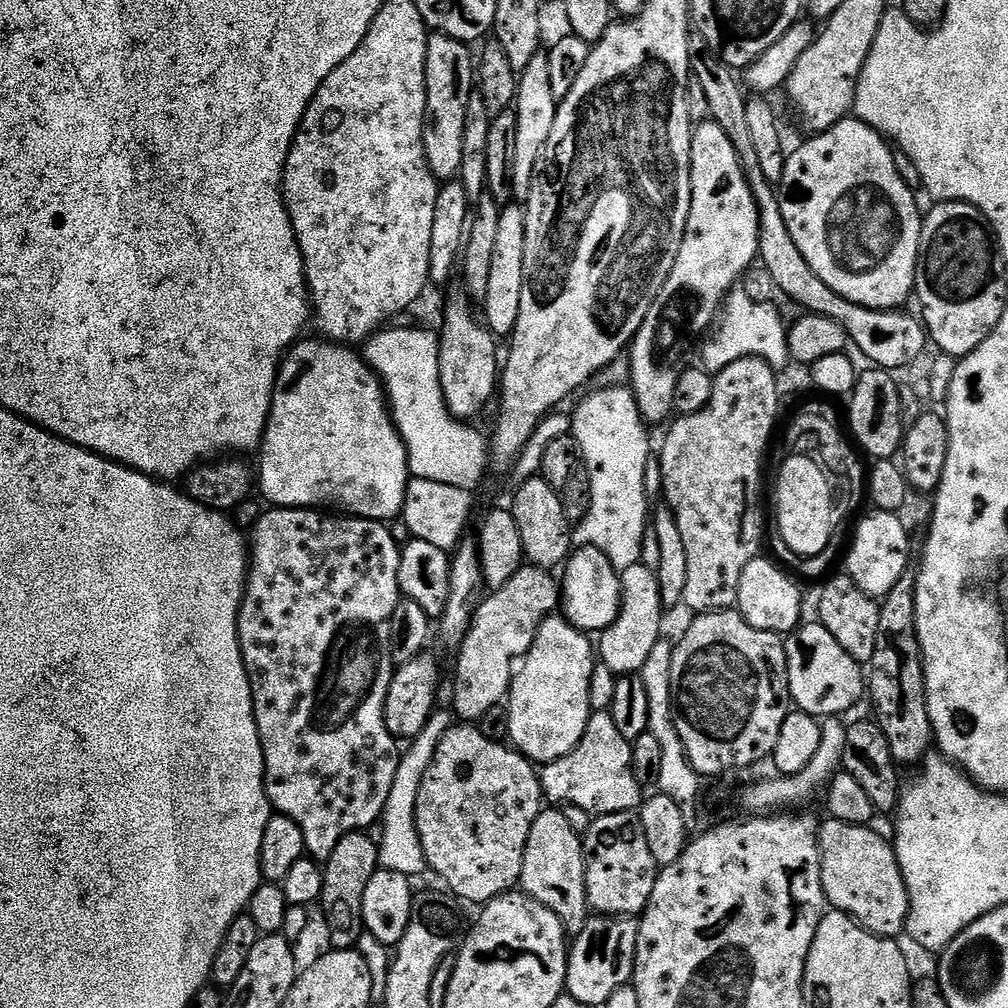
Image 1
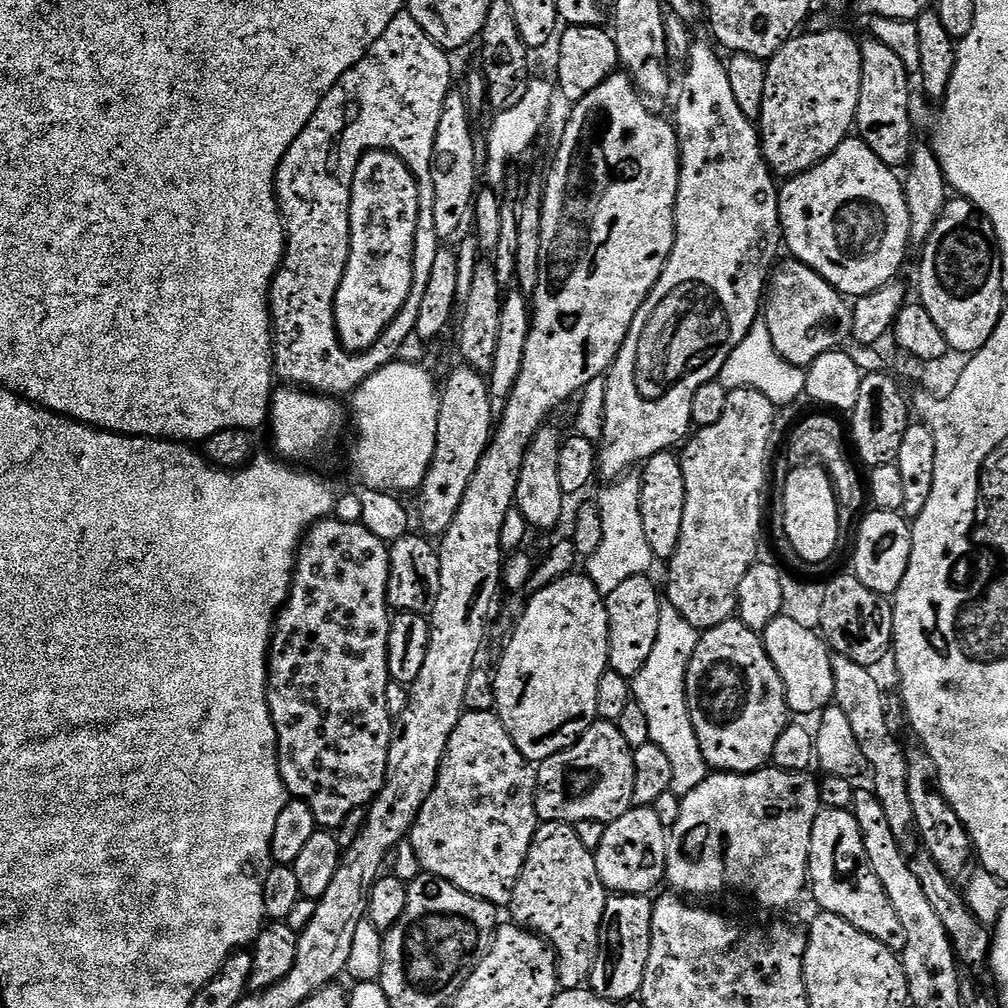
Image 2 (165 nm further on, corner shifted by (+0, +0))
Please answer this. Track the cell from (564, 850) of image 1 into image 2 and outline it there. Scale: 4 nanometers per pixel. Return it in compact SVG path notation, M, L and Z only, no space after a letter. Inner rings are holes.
M563 822L541 823L514 886L510 911L515 923L544 937L556 953L556 979L561 989L583 988L589 983L609 895L598 878L596 857L582 846L575 827Z

